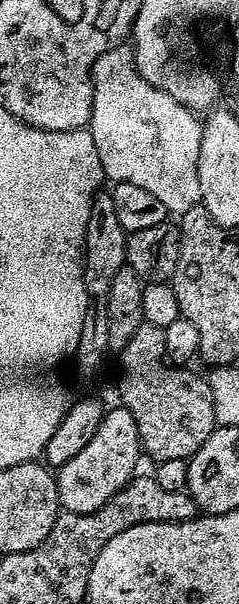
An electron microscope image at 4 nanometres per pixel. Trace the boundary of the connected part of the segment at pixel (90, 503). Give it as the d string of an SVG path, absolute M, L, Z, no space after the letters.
M122 406L108 407L97 426L93 438L85 442L81 451L58 465L55 485L59 491L59 507L68 512L95 512L108 497L124 487L136 475L141 457L141 445L136 423L129 410Z

